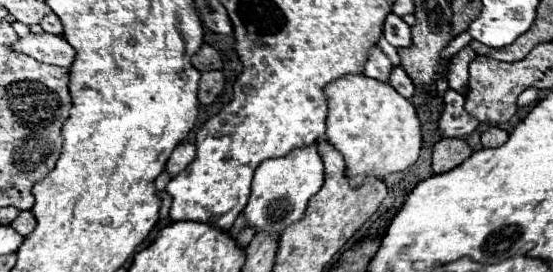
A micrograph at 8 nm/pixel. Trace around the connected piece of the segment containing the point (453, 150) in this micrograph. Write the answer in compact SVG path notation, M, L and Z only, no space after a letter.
M443 138L433 148L433 172L435 174L449 172L457 164L465 162L471 154L473 154L473 150L465 140L461 140L461 138L457 138L457 140Z

